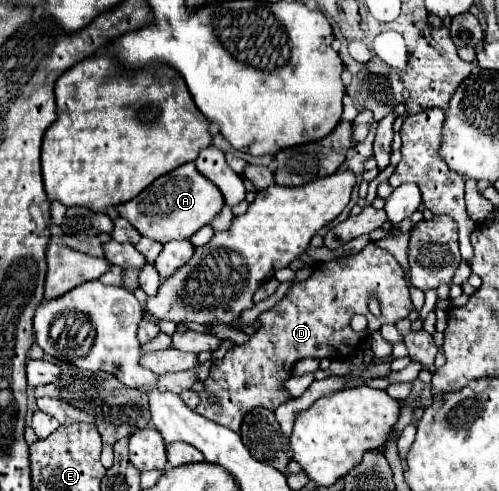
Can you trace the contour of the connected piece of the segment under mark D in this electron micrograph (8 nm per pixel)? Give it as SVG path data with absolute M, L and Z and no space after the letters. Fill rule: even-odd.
M369 243L355 255L317 263L305 281L295 283L275 307L259 315L259 329L245 345L233 345L225 357L211 367L195 411L209 421L239 431L243 417L251 409L265 407L275 411L281 403L293 399L293 395L285 389L285 381L293 377L293 367L299 359L343 359L359 347L361 333L353 333L349 325L355 313L367 317L367 333L373 333L381 329L383 323L407 319L411 311L413 303L403 267L389 251L377 247L375 243ZM371 291L377 293L381 303L379 317L371 315L367 307ZM209 393L219 395L219 403L211 403L207 399Z

